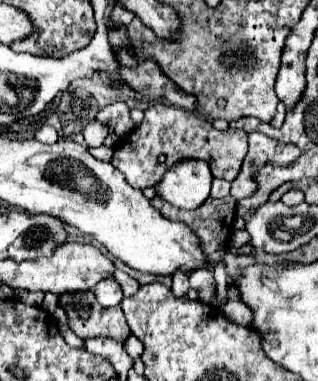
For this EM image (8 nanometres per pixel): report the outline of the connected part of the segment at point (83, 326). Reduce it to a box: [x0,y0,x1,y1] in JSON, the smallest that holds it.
[59,291,129,341]

